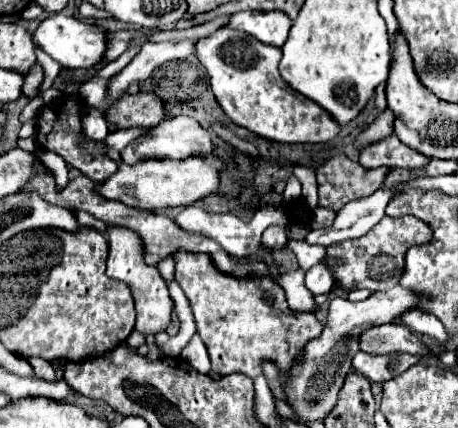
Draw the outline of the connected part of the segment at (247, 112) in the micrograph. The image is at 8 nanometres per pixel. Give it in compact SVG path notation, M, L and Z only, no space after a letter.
M219 28L209 38L199 40L197 58L207 68L213 94L233 124L281 144L329 142L339 134L341 126L321 106L291 90L281 78L277 70L281 48L261 44L237 30Z

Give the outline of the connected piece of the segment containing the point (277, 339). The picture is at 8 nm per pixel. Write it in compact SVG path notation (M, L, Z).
M175 254L175 280L183 288L191 302L193 316L197 322L197 334L211 356L211 370L219 374L243 372L249 378L263 374L261 364L273 362L279 368L279 376L269 382L273 396L287 402L283 392L283 382L291 374L295 358L307 342L317 338L323 330L315 314L303 314L289 310L285 302L283 288L271 278L247 278L247 282L237 278L227 278L211 266L211 258L205 254Z

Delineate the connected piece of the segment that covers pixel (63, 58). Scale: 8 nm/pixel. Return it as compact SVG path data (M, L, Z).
M51 14L47 16L31 34L33 44L37 44L45 54L57 60L63 68L89 68L103 58L107 30L97 24L85 24L73 16Z

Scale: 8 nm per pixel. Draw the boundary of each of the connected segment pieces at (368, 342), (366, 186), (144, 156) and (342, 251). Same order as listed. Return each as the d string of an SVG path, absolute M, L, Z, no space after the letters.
M381 324L365 330L359 338L359 350L369 354L421 354L427 356L425 344L403 324Z
M337 154L317 168L317 206L341 210L347 202L357 200L359 196L367 198L383 186L385 174L387 168L365 170L345 154Z
M175 116L173 120L163 120L159 126L155 126L147 136L141 136L133 140L129 146L121 150L121 162L125 164L137 164L141 160L183 160L183 158L193 158L193 156L203 156L203 154L213 154L215 152L215 142L197 120L189 116Z
M385 216L365 236L329 246L327 248L327 264L331 266L341 288L345 288L347 292L357 290L357 288L367 288L371 292L389 290L399 284L399 278L405 268L407 250L411 246L423 244L427 240L431 240L431 228L425 222L421 222L419 218L415 218L415 216L401 216L401 218Z

